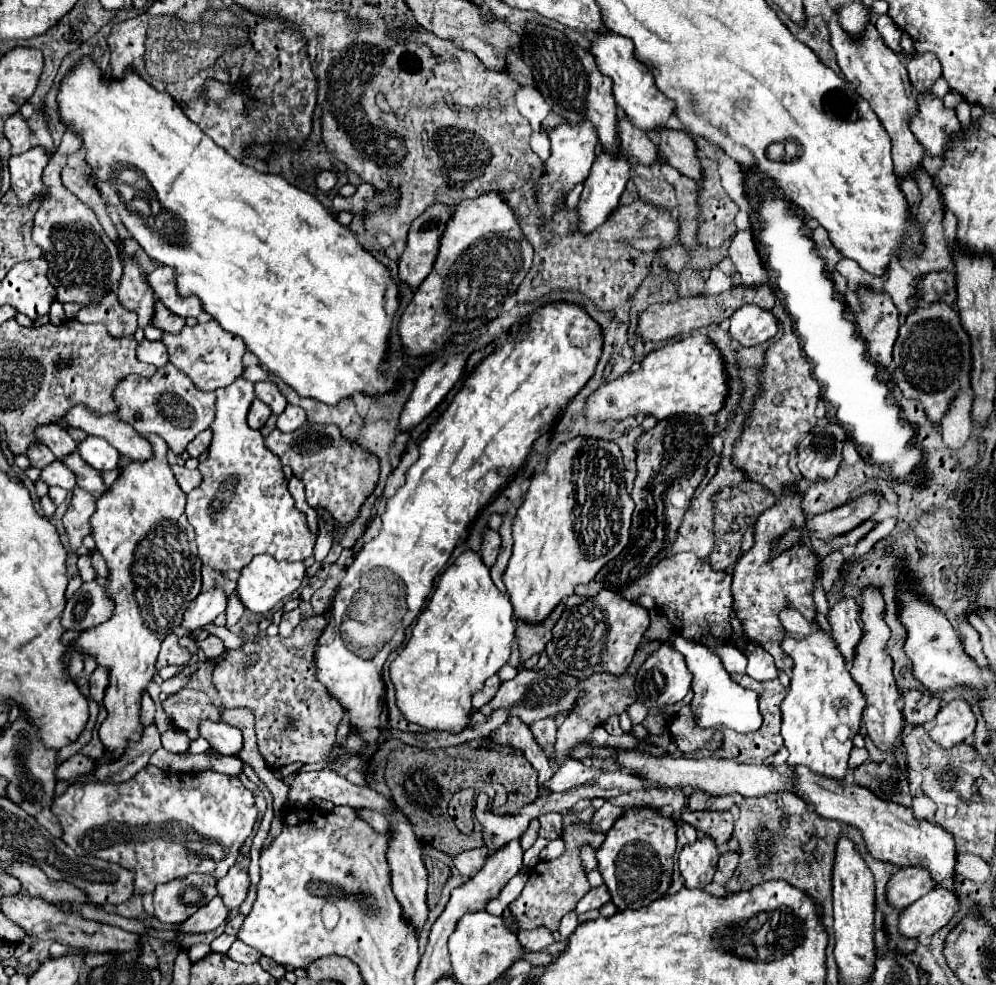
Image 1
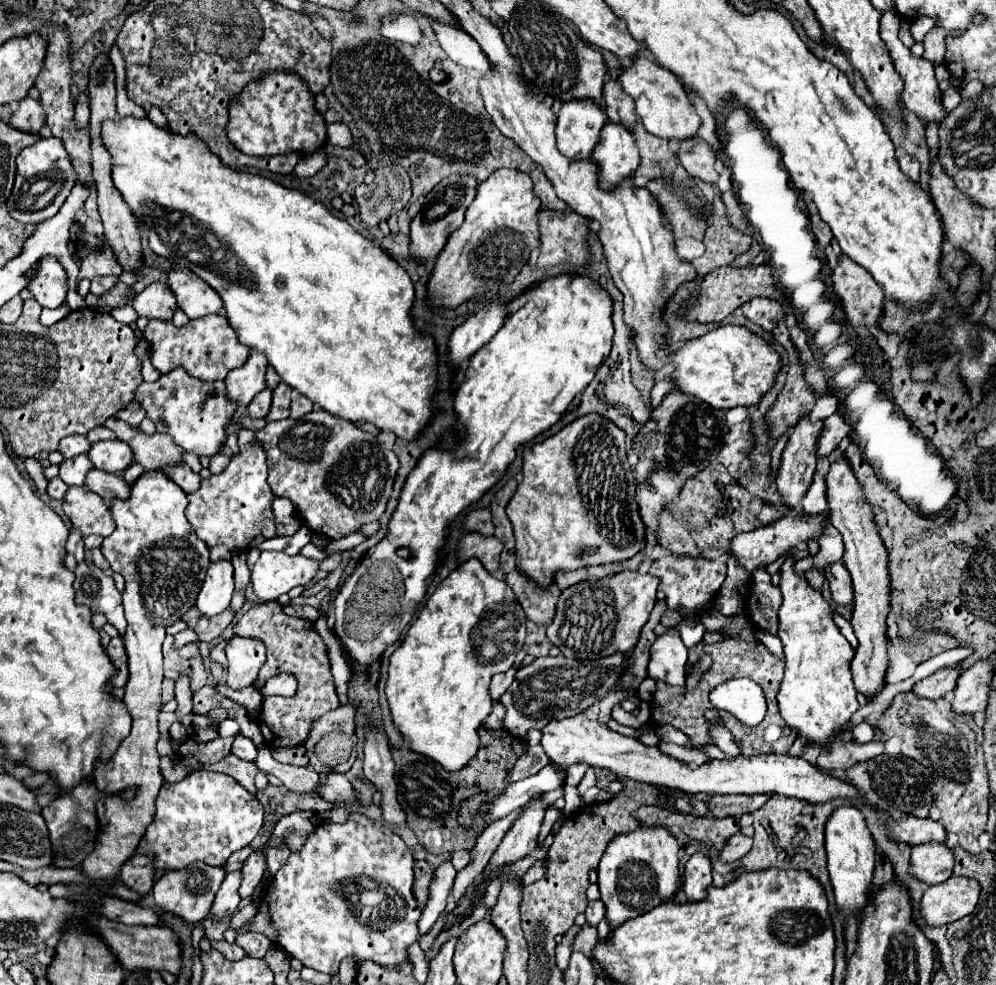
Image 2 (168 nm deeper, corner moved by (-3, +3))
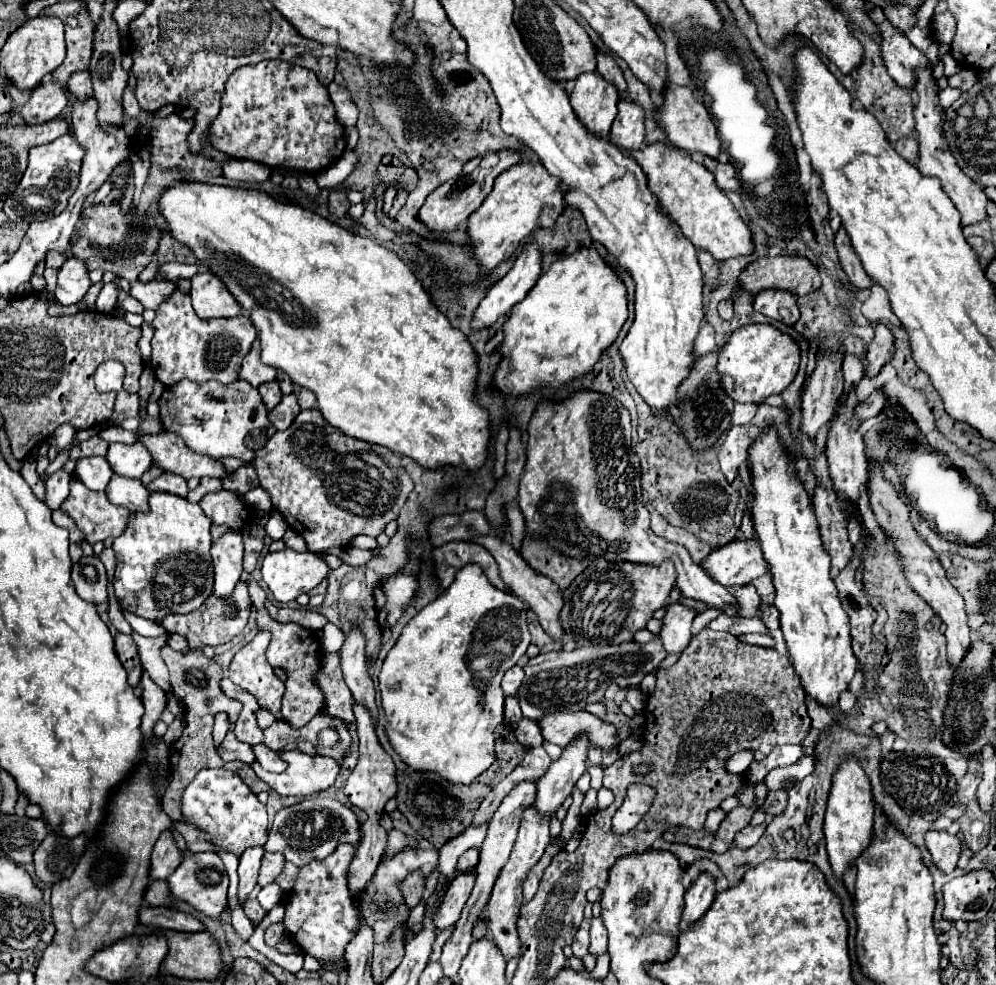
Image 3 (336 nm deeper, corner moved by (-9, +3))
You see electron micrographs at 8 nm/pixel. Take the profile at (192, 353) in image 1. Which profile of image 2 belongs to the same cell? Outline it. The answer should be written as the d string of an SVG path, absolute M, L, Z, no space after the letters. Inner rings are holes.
M218 313L194 319L180 329L174 327L172 321L150 321L144 335L152 343L152 365L160 373L172 371L174 367L184 367L192 377L202 381L226 379L228 371L242 367L250 355L250 347L238 341L236 333L228 325L228 319Z

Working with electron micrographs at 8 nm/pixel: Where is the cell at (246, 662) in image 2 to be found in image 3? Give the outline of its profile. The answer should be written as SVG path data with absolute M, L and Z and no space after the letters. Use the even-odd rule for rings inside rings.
M260 631L250 643L246 643L232 659L228 677L252 693L258 705L270 711L276 719L282 719L280 701L284 695L284 681L274 675L274 669L266 661L266 649L270 643L270 631Z

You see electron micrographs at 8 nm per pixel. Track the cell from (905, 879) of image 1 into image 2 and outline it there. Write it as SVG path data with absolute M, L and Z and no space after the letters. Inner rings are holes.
M922 843L912 849L910 875L926 885L942 883L952 875L954 857L944 843Z

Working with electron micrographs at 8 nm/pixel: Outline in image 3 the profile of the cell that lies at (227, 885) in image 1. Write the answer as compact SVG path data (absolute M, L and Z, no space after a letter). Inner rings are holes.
M268 853L268 855L264 855L264 863L262 863L262 867L260 867L258 885L264 887L264 885L274 883L276 877L282 873L284 863L286 863L286 859L284 859L284 855L280 855L280 853Z

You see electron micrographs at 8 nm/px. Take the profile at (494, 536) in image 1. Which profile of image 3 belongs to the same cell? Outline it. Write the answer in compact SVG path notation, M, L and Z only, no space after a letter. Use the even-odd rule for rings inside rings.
M450 541L442 547L436 547L432 551L432 557L434 557L434 575L438 579L440 591L444 591L454 581L454 573L460 571L468 563L480 565L494 587L508 591L508 585L498 575L498 567L496 567L496 561L492 559L492 555L488 555L488 551L484 551L484 547L476 547L476 543Z

